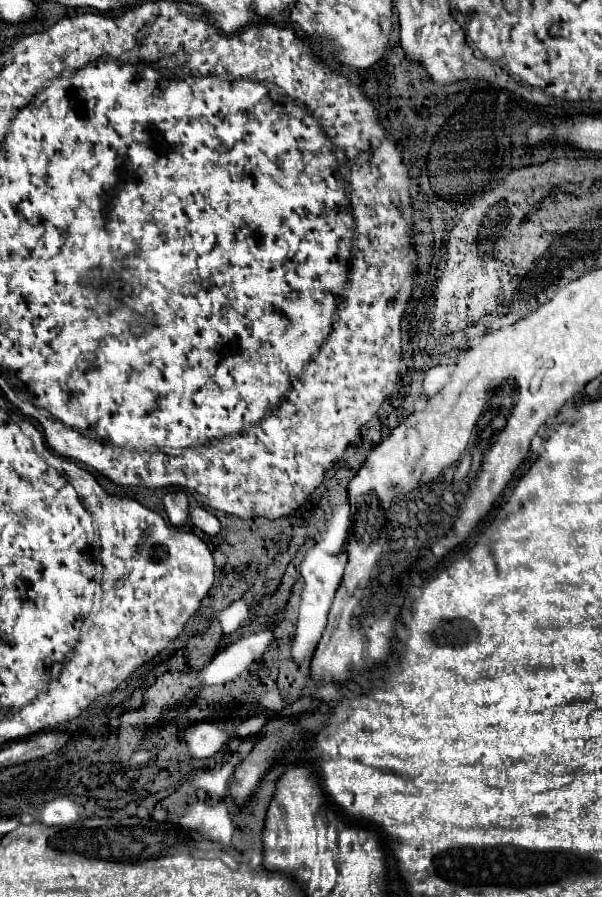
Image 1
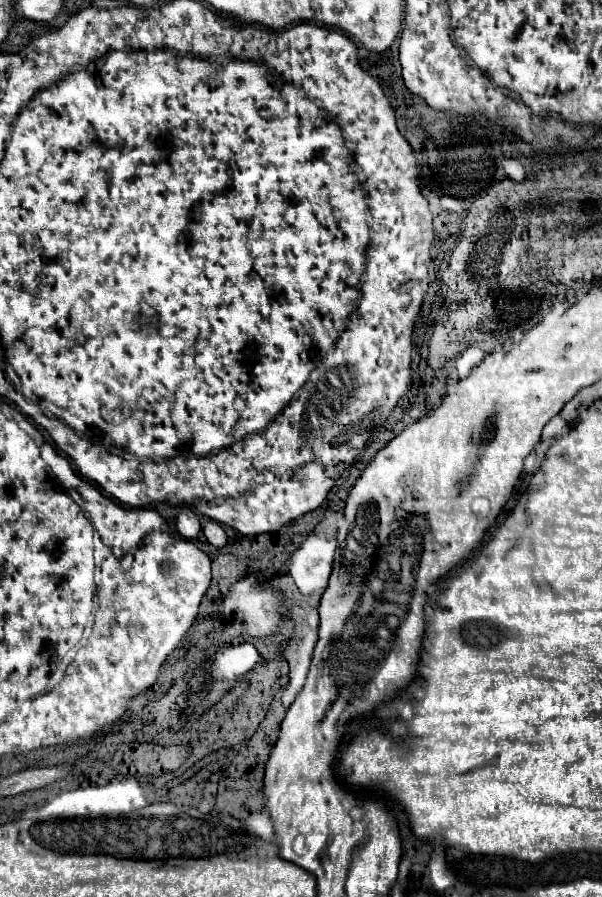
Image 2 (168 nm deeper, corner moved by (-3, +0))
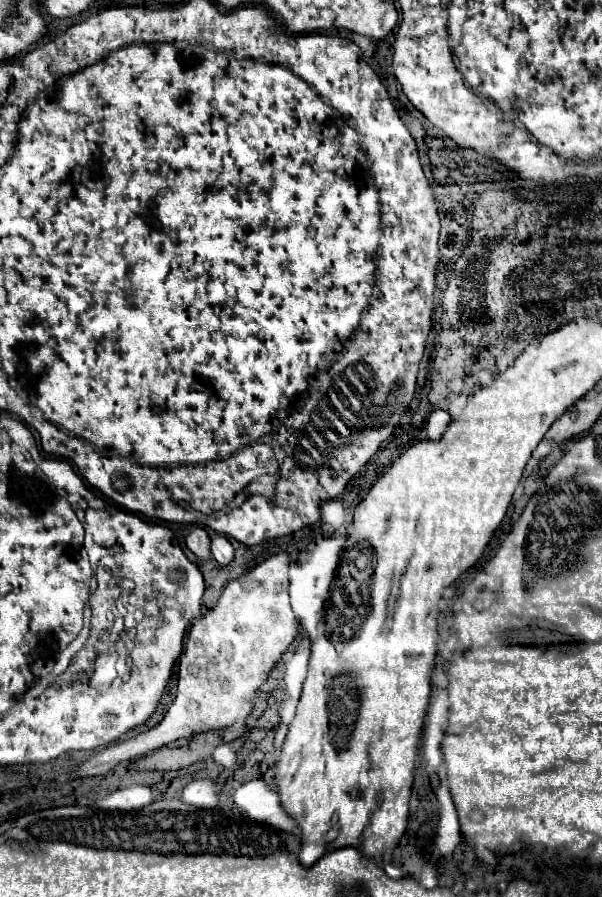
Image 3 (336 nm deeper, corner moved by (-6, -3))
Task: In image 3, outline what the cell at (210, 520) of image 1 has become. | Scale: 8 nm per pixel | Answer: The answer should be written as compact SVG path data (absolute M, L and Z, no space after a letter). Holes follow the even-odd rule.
M216 535L212 539L212 557L220 563L220 565L228 565L234 559L234 549L230 545L230 541L222 535Z

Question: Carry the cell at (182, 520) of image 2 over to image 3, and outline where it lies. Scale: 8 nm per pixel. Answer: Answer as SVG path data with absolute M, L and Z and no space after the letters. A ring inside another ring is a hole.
M196 527L188 537L186 537L186 547L198 557L198 559L208 559L210 557L210 537L202 527Z

